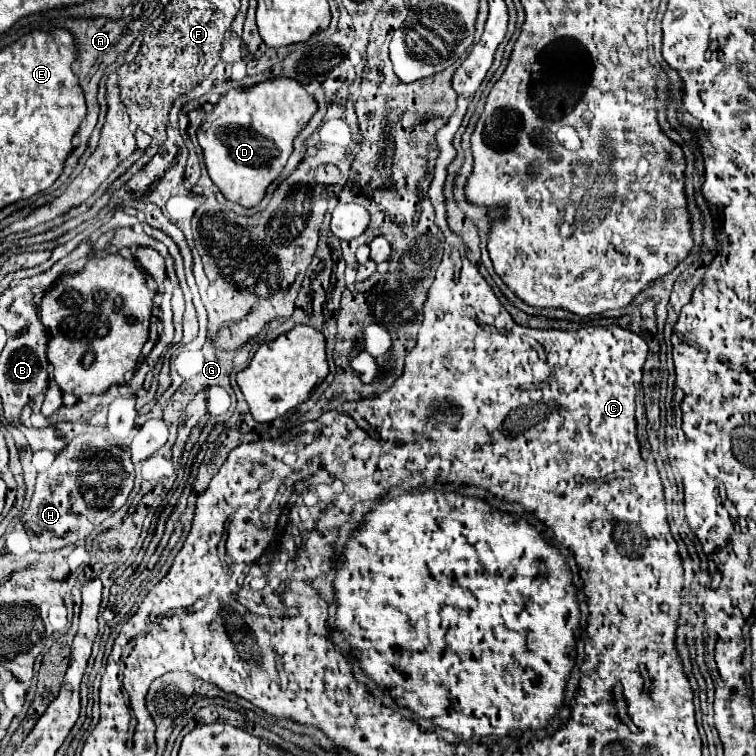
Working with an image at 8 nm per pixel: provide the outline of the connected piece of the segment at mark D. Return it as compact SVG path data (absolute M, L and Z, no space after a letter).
M289 77L269 79L247 89L231 89L221 95L197 129L197 141L203 149L207 173L225 199L255 207L265 197L269 183L283 171L293 151L293 139L315 111L313 95Z

